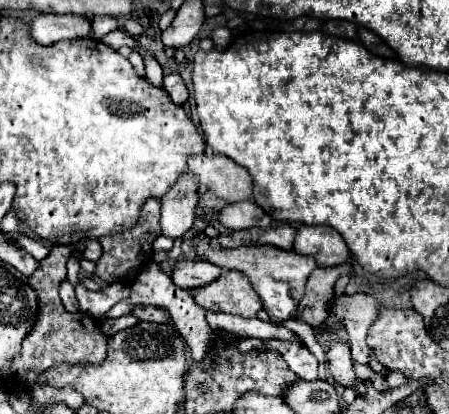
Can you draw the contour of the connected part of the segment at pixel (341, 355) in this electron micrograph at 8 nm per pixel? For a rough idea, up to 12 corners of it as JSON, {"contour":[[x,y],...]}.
{"contour":[[331,345],[329,373],[337,385],[353,387],[357,397],[367,395],[357,379],[349,345]]}

